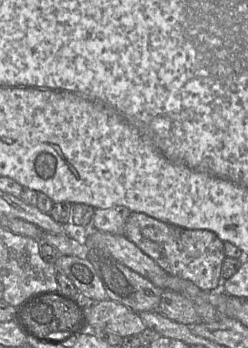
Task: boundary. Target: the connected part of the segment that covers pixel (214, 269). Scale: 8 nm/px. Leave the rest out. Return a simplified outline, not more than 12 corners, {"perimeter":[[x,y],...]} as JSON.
{"perimeter":[[131,211],[124,233],[169,275],[204,291],[226,255],[214,232]]}

